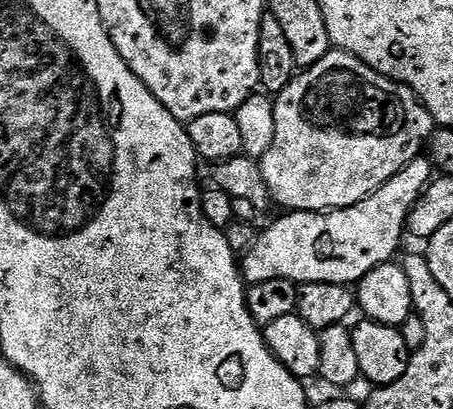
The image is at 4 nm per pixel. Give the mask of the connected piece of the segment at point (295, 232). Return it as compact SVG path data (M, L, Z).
M428 157L412 159L403 170L395 173L391 181L387 181L375 193L371 193L363 201L350 207L338 207L328 211L289 211L258 234L244 252L239 266L246 284L259 281L275 281L286 279L298 285L307 283L343 283L356 285L371 269L390 262L393 254L401 247L401 238L406 238L411 209L419 201L419 197L429 188L435 178L433 160Z

